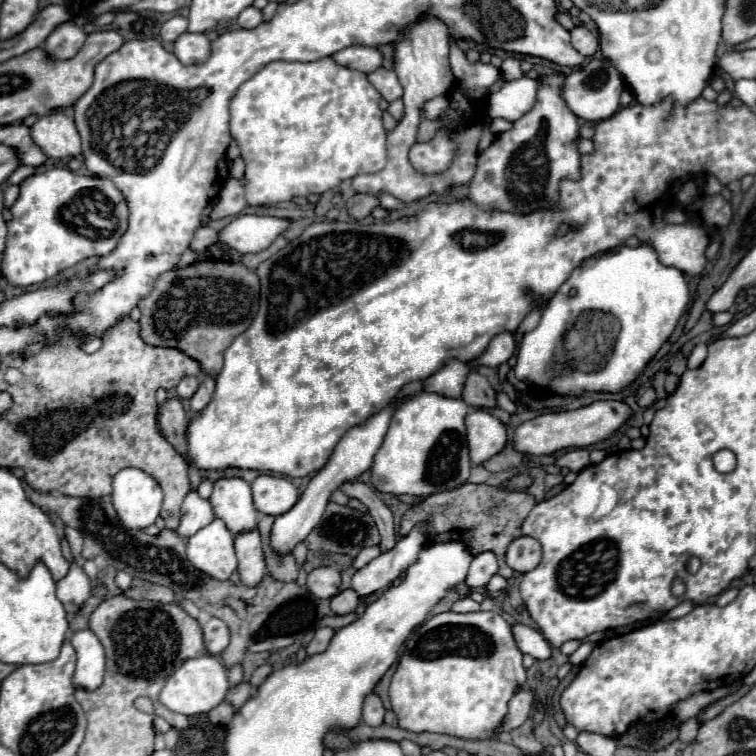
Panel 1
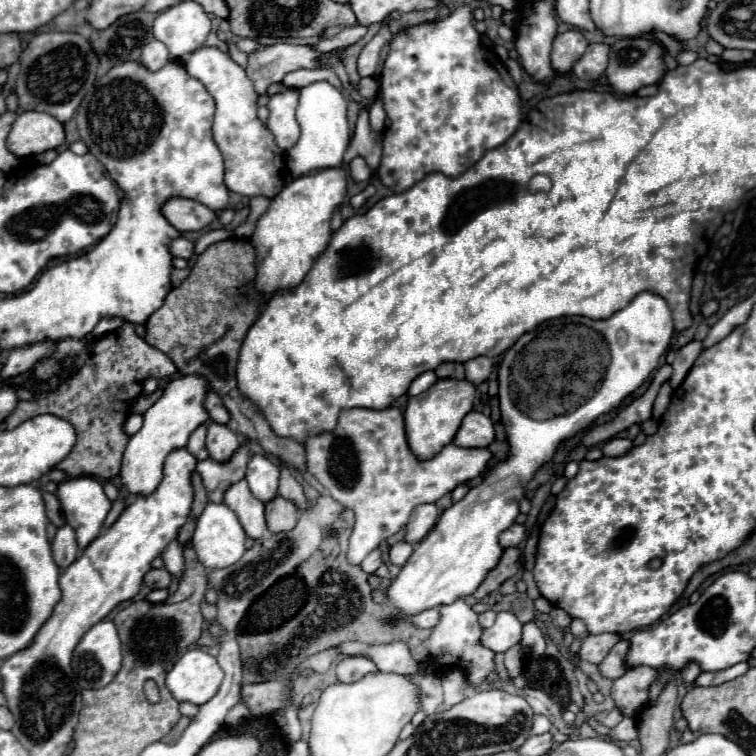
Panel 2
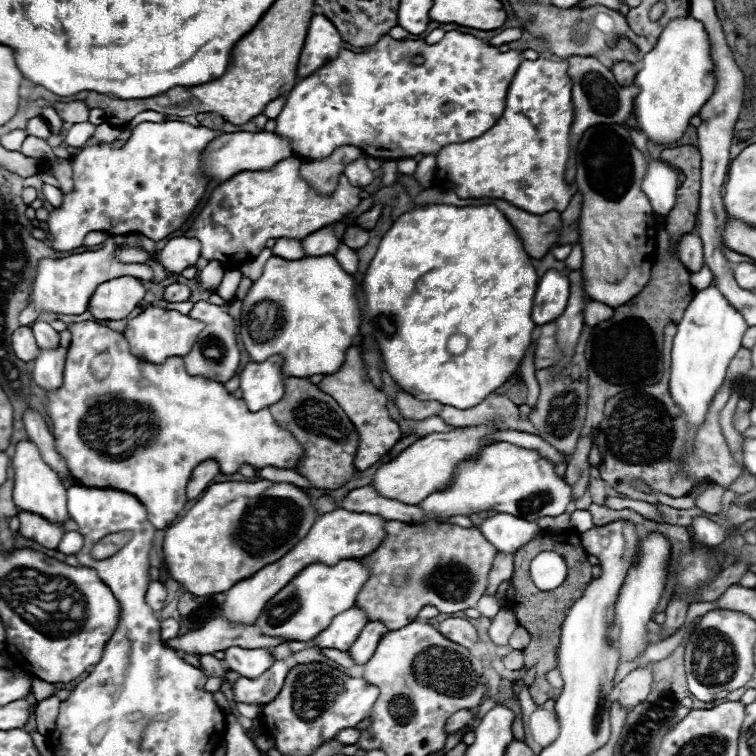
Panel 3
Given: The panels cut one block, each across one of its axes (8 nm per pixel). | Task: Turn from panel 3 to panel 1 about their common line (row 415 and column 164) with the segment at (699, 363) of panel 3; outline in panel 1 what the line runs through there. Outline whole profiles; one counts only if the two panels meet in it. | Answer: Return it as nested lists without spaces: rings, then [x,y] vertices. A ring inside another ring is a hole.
[[[204,654],[200,658],[192,658],[186,660],[164,684],[162,692],[160,692],[160,702],[178,714],[186,714],[186,716],[194,716],[194,714],[206,714],[212,708],[216,708],[228,692],[228,670],[224,668],[222,660],[218,656],[210,656]]]

